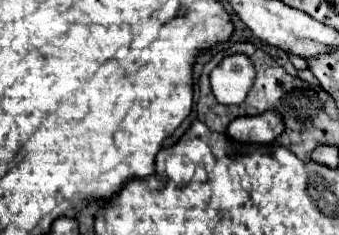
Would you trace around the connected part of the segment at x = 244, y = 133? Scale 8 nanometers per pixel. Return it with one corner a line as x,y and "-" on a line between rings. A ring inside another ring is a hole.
266,111
264,115
256,115
256,117
240,117
234,119
228,129
226,135
230,137
230,141
248,145
268,145
274,143
276,137
284,131
282,119
276,111

